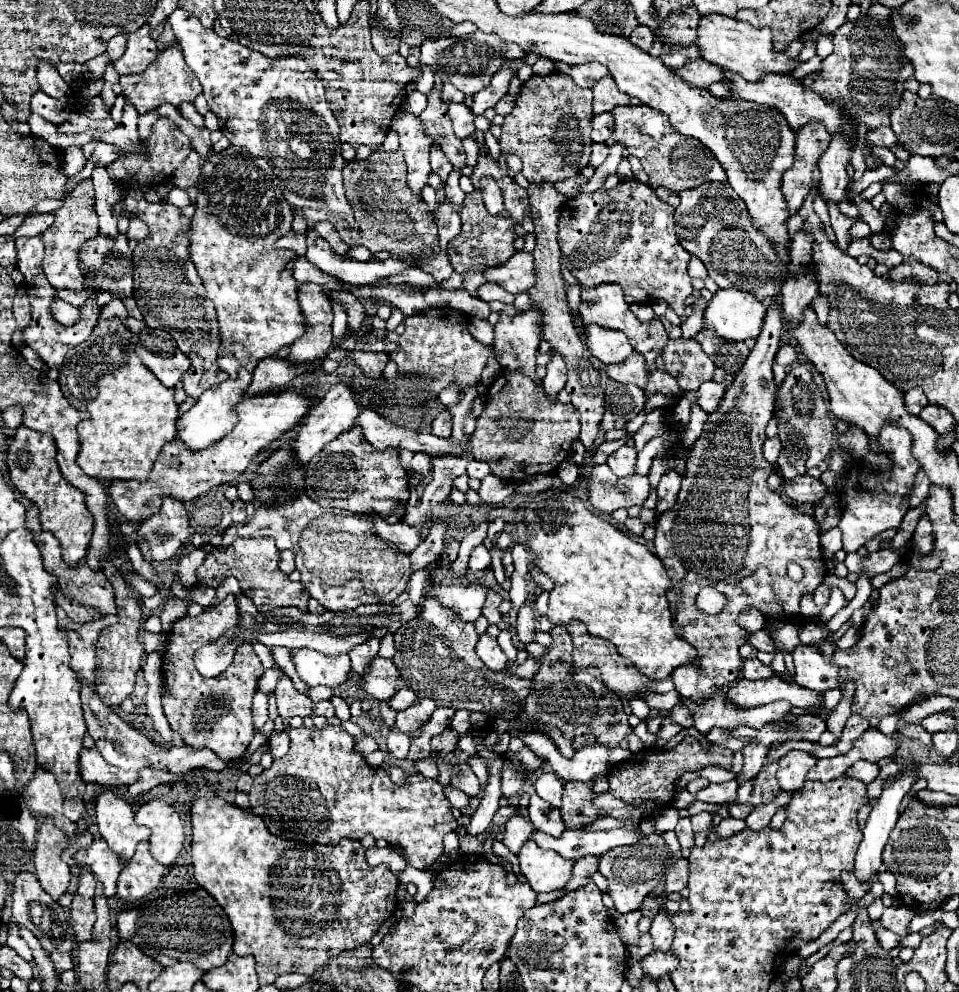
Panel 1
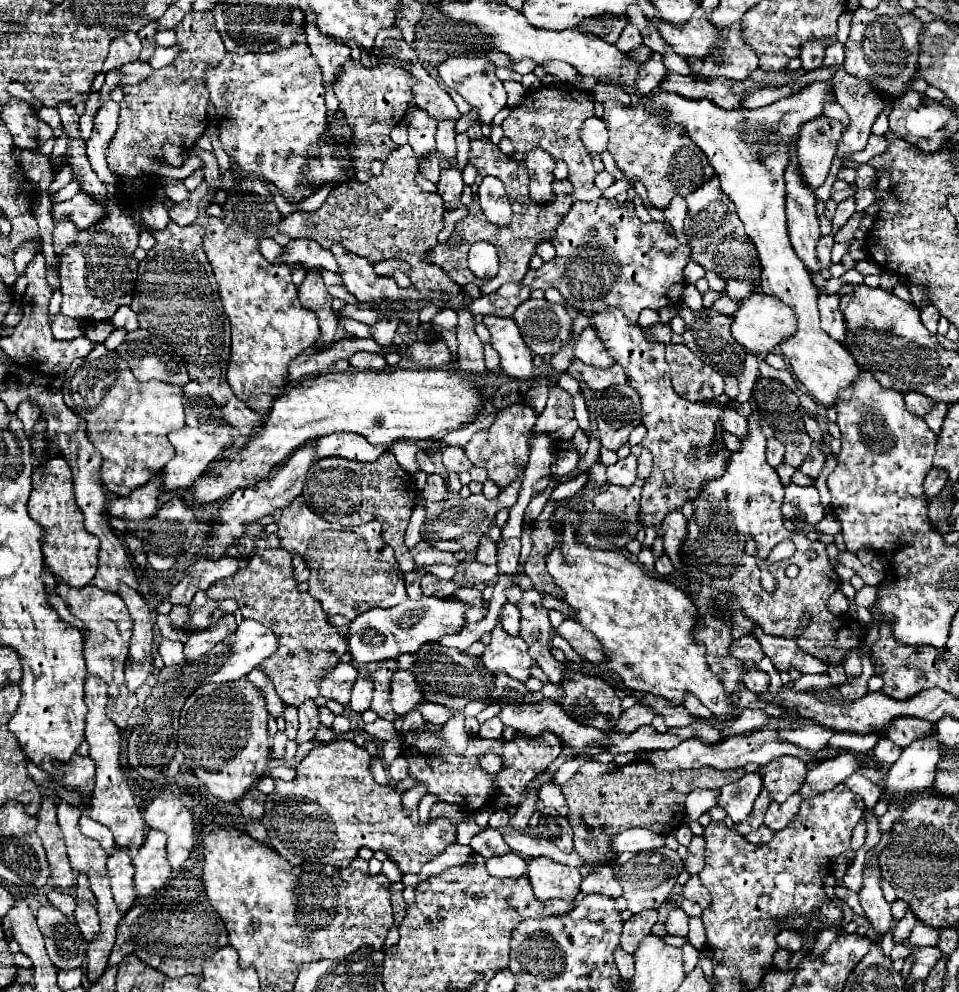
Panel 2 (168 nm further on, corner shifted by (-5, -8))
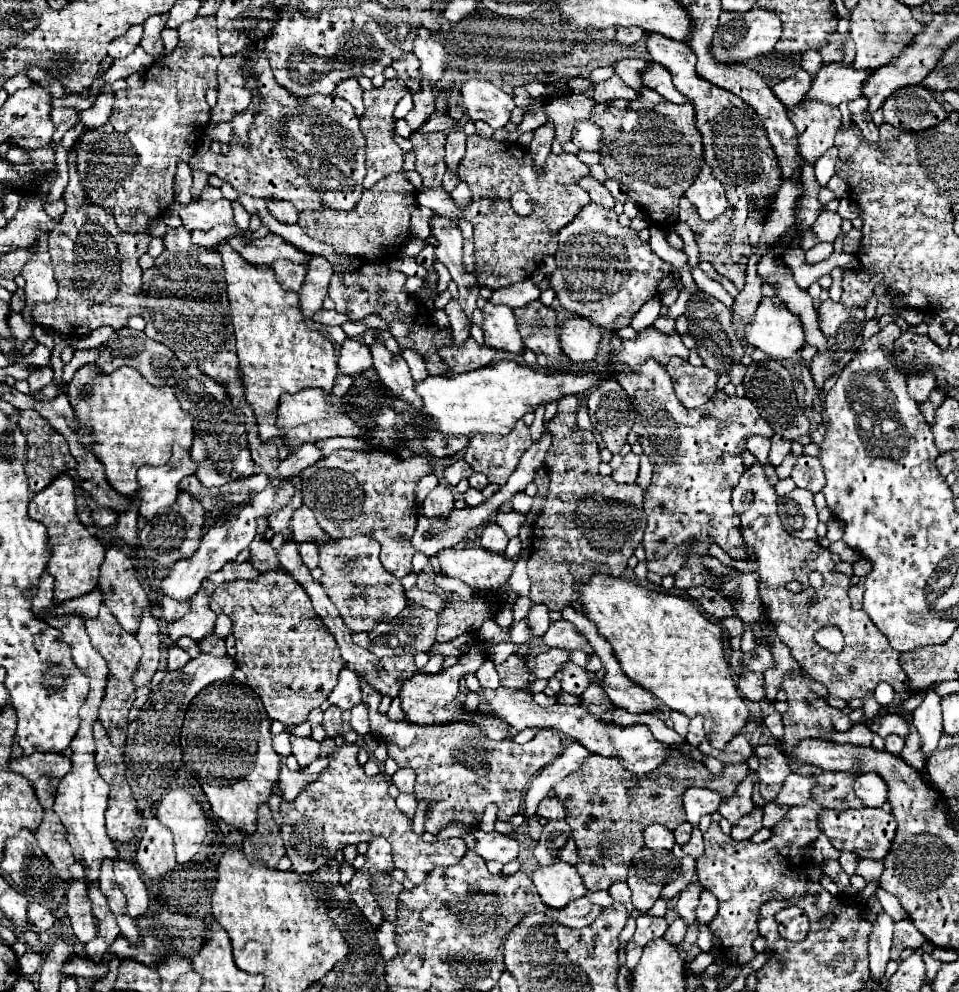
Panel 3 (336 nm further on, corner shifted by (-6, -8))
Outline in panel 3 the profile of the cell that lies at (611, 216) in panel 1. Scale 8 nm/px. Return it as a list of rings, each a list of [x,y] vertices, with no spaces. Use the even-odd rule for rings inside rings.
[[[589,204],[577,214],[577,218],[571,224],[567,224],[561,230],[561,234],[567,234],[567,268],[557,268],[551,274],[551,286],[555,288],[555,294],[559,296],[559,302],[563,308],[607,330],[629,326],[633,314],[657,294],[655,292],[657,284],[671,272],[671,264],[661,260],[647,242],[641,242],[641,238],[637,236],[633,228],[623,228],[617,222],[615,210]],[[625,266],[629,266],[631,270],[629,272],[623,270]]]

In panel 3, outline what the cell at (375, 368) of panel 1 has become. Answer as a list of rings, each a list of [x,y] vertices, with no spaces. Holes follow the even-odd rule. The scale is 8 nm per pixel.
[[[345,338],[339,348],[339,372],[341,374],[357,374],[363,370],[369,370],[373,366],[371,352],[365,344]]]

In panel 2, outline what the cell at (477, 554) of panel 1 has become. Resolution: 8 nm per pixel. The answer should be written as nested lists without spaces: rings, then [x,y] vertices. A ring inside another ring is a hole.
[[[484,536],[480,540],[480,546],[478,546],[478,552],[476,552],[476,560],[480,564],[496,564],[496,542],[492,542],[488,536]]]

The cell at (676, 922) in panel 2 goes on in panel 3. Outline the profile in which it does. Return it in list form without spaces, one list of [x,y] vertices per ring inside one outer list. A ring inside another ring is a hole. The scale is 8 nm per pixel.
[[[693,882],[681,892],[681,896],[677,900],[677,912],[687,924],[695,922],[695,908],[697,908],[697,900],[701,896],[701,888],[703,888],[701,882]]]

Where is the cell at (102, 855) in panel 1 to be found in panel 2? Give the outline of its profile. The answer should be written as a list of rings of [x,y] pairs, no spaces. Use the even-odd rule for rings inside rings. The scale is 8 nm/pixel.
[[[116,848],[114,854],[108,856],[108,860],[106,860],[106,870],[108,870],[108,878],[110,878],[116,906],[122,912],[130,910],[132,902],[136,900],[134,888],[132,888],[132,876],[134,876],[132,858],[124,850]]]

